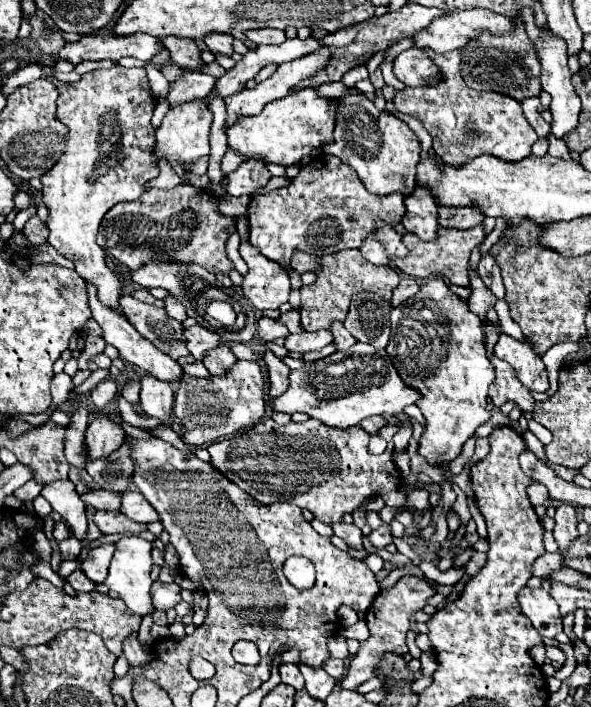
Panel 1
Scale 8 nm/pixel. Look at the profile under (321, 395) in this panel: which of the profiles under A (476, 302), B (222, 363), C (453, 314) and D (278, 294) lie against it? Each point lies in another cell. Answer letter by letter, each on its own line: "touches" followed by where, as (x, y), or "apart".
A: apart
B: apart
C: touches (402, 378)
D: apart

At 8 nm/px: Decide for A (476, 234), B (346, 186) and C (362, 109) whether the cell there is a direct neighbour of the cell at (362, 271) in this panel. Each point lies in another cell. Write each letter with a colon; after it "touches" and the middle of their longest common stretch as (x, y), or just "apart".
A: touches (396, 268)
B: touches (315, 254)
C: apart

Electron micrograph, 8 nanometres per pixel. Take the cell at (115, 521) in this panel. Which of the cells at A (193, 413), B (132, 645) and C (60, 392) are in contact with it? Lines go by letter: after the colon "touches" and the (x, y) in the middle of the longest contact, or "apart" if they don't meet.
A: apart
B: apart
C: apart

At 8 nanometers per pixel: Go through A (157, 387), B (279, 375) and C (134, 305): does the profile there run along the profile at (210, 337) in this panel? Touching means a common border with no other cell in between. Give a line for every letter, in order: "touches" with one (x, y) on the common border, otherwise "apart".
A: apart
B: apart
C: touches (186, 342)

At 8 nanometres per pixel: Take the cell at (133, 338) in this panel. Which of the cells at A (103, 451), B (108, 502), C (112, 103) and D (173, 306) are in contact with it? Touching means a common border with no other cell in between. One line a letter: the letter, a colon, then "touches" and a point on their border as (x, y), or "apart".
A: apart
B: apart
C: touches (102, 302)
D: apart

